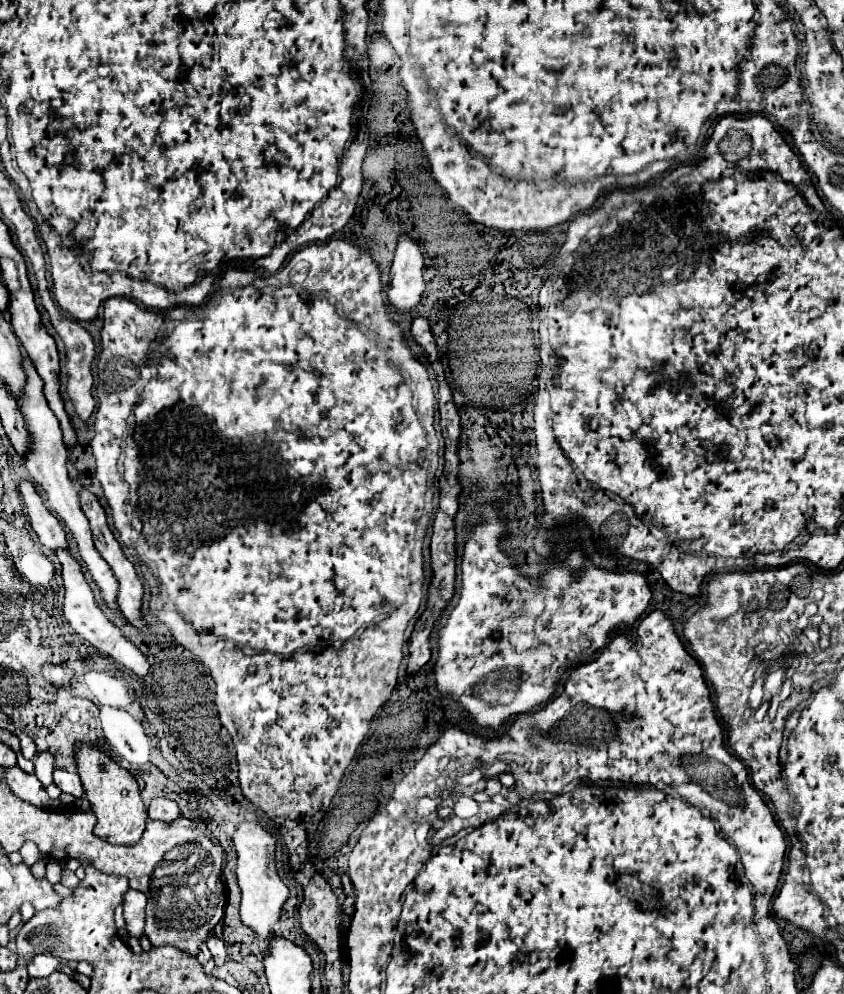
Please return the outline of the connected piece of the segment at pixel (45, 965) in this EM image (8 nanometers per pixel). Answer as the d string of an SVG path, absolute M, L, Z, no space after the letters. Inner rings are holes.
M38 954L30 960L28 974L30 974L30 978L44 978L44 976L50 976L54 970L58 970L58 964L60 964L60 960L56 960L56 956Z

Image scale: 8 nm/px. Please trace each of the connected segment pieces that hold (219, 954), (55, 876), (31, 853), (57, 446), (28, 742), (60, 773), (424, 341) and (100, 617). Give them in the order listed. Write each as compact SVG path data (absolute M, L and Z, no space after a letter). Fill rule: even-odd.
M210 936L210 938L206 940L206 944L208 944L208 950L210 950L214 962L216 962L216 964L224 964L226 958L228 958L224 940L222 940L222 938L216 938L216 936Z
M48 860L46 862L46 880L50 882L50 884L54 884L54 882L58 882L60 880L60 872L62 872L62 864L60 864L60 860Z
M28 840L22 844L20 854L22 854L22 860L24 860L28 866L32 866L32 864L34 864L38 858L48 858L46 854L44 854L44 856L40 856L42 852L36 848L36 844L32 844L32 842L28 842Z
M24 352L24 370L26 370L26 376L28 376L28 382L26 382L26 388L24 388L24 398L18 400L18 406L20 406L20 412L24 414L24 420L26 420L26 428L30 432L30 438L32 438L32 446L30 446L30 452L26 454L26 470L30 474L30 478L34 482L38 482L42 486L42 492L46 494L46 504L52 512L56 512L56 516L62 520L62 524L72 532L76 544L78 544L78 550L80 550L80 556L90 572L90 576L94 578L96 586L100 588L102 592L102 598L106 602L106 606L122 616L120 608L116 606L116 592L118 592L118 584L116 584L116 576L112 576L112 568L108 568L106 560L96 552L94 544L92 544L92 532L90 532L90 526L88 526L88 518L84 516L80 504L78 504L78 488L70 482L68 478L68 470L64 466L66 462L66 448L62 444L62 430L60 430L60 424L58 424L58 418L52 414L52 410L48 408L48 402L42 394L42 378L38 376L32 360L28 358L28 354Z
M20 732L20 734L18 734L18 738L20 738L20 748L22 748L24 758L32 760L32 758L34 758L34 754L36 754L36 744L34 744L34 740L32 740L26 732Z
M56 768L56 770L54 770L54 784L56 784L62 792L72 794L74 798L82 798L82 796L84 796L82 784L80 784L80 776L78 776L76 772Z
M416 318L412 322L412 338L424 348L424 352L428 352L428 356L432 358L432 354L436 352L436 344L434 344L434 338L432 338L432 332L430 332L430 326L428 326L428 320L424 318Z
M58 550L58 560L62 564L62 580L64 580L64 588L66 588L66 598L64 598L64 616L66 620L70 622L70 626L84 638L88 640L94 648L98 648L102 654L114 658L118 664L126 666L128 670L132 670L138 678L146 676L148 670L150 670L150 664L146 660L146 656L130 642L122 636L122 632L102 614L102 610L98 608L96 600L94 600L94 594L82 574L82 568L80 564L70 556L68 550Z

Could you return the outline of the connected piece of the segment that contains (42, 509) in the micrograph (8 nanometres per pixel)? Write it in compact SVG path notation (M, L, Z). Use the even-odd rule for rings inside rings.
M22 480L20 482L20 492L24 496L26 508L28 508L28 516L30 516L30 524L34 528L34 532L38 534L40 542L44 546L50 546L52 550L58 548L68 548L66 542L66 534L58 522L58 518L44 506L42 498L38 496L34 484L30 480Z

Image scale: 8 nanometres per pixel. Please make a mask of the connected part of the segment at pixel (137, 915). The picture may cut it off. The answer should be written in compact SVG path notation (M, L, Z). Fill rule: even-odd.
M128 890L124 894L124 918L126 918L126 930L130 936L140 938L144 934L144 906L146 906L146 896L136 890Z

